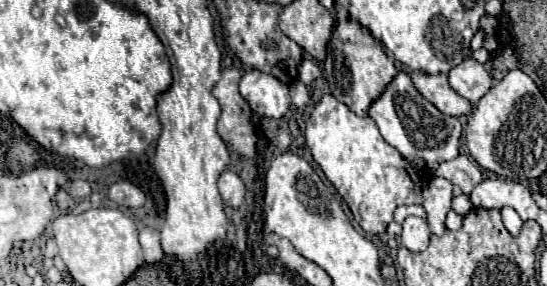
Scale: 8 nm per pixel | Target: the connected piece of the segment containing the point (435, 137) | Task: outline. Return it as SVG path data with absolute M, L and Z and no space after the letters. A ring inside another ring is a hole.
M399 70L393 82L385 86L381 98L377 98L373 106L369 106L369 116L377 122L385 142L397 148L403 154L403 158L417 168L435 172L435 168L441 162L453 160L459 154L459 138L461 138L459 120L441 114L429 100L425 100L413 86L411 76L403 70Z

